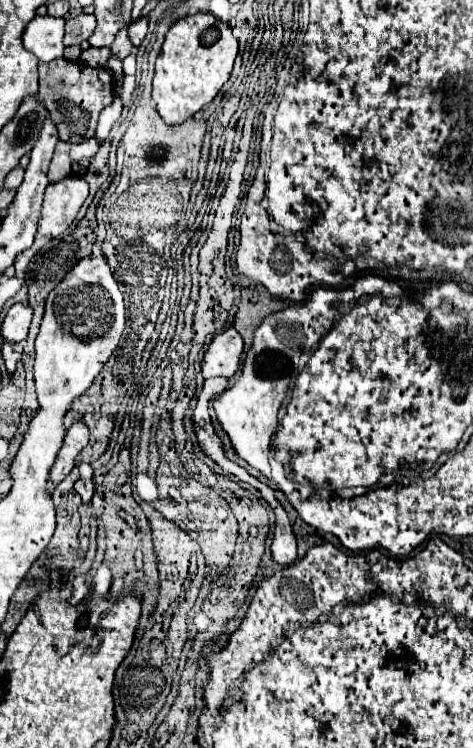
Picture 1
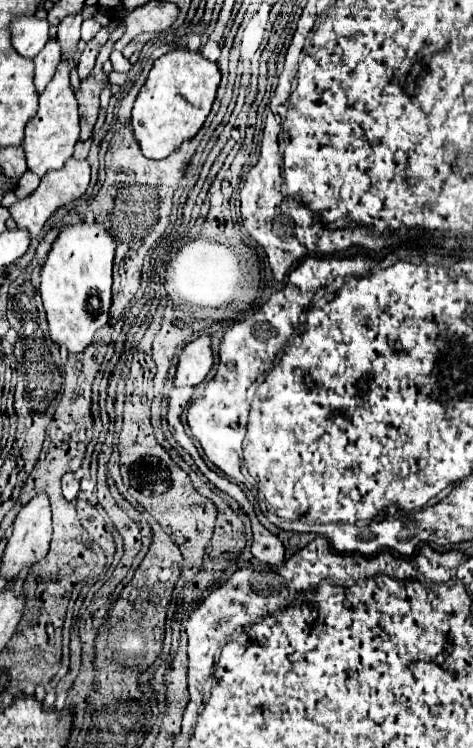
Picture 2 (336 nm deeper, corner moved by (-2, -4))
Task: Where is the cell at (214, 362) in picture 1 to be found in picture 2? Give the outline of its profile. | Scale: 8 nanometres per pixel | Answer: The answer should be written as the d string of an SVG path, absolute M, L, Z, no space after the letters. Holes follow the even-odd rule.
M201 336L189 342L181 356L175 374L175 386L197 386L201 384L213 368L213 352L211 352L211 338Z

